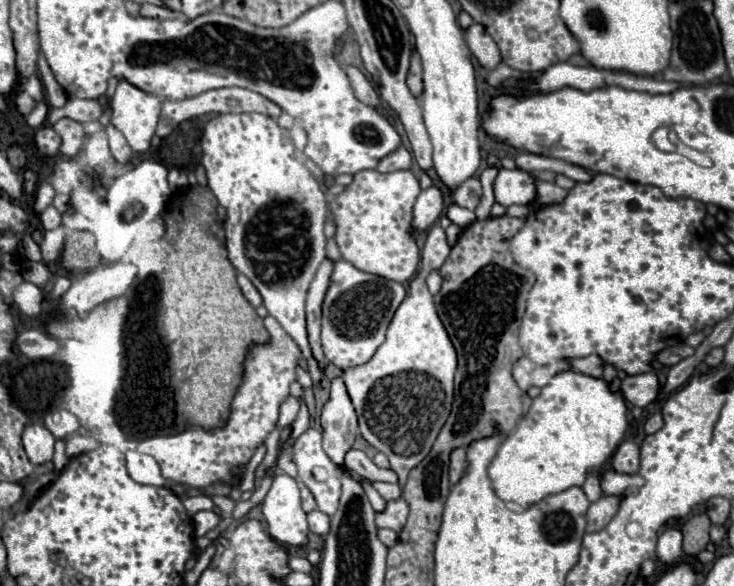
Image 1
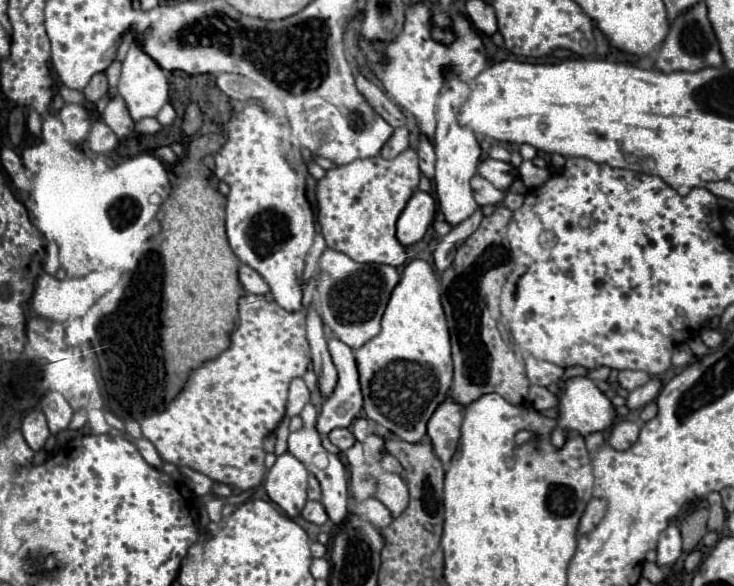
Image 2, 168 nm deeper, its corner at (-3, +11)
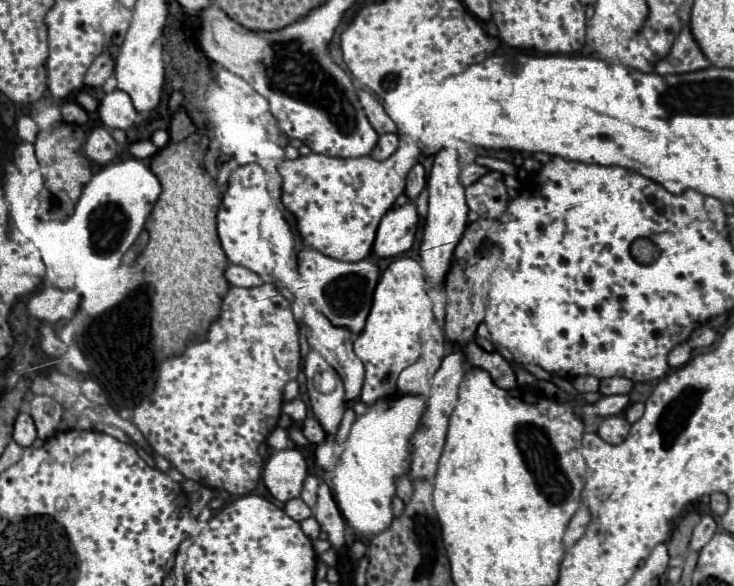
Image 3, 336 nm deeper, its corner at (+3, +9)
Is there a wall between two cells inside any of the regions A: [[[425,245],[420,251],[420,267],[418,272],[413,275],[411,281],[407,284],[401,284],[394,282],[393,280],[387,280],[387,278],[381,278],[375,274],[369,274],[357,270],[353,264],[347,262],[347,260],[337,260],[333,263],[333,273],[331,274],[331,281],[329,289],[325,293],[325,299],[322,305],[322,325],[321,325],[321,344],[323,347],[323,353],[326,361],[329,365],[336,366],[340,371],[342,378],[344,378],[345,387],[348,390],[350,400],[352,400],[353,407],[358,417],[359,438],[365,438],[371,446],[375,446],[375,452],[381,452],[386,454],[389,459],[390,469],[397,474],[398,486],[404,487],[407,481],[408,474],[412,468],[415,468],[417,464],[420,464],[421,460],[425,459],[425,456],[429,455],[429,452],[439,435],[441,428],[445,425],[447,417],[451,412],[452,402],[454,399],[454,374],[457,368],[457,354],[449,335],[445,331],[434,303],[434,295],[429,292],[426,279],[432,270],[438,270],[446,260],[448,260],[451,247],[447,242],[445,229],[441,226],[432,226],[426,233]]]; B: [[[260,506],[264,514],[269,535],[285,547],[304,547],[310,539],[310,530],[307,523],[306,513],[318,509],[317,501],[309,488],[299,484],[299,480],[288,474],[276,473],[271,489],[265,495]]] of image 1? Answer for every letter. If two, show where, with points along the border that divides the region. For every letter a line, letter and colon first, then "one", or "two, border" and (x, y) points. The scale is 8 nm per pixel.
A: two, border (406, 284), (406, 294), (386, 327), (384, 340), (367, 361), (347, 367), (341, 372)
B: two, border (300, 484), (299, 497), (301, 508), (305, 513)

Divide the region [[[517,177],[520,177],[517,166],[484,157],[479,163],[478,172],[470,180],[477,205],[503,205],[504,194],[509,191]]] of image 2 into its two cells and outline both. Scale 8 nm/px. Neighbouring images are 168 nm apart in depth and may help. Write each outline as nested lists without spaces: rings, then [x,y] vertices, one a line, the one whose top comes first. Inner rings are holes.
[[[487,156],[479,163],[478,173],[503,192],[509,191],[514,179],[520,177],[517,166],[515,167],[510,162],[496,161]]]
[[[478,172],[471,177],[470,185],[478,206],[503,205],[505,192],[496,189],[490,181],[484,179]]]

